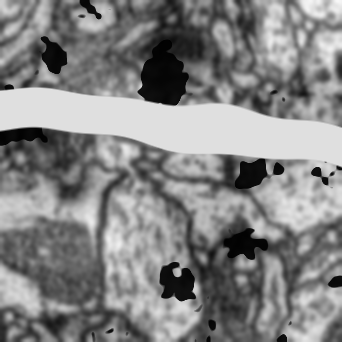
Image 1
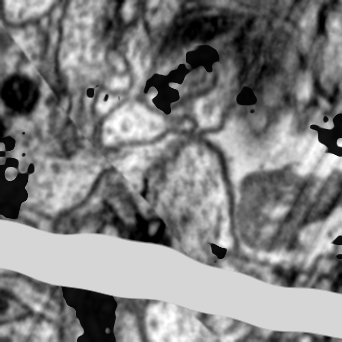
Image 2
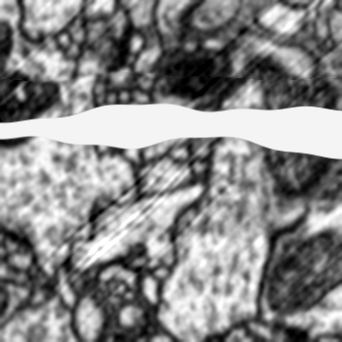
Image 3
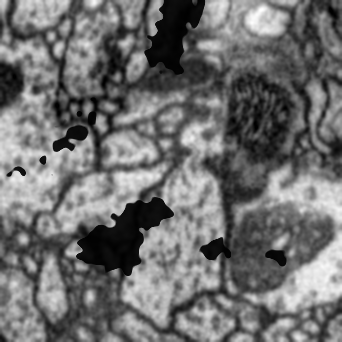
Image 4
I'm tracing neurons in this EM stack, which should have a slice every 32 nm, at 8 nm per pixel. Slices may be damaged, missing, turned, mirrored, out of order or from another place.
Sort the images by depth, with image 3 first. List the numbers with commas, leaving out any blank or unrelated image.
3, 4, 1, 2

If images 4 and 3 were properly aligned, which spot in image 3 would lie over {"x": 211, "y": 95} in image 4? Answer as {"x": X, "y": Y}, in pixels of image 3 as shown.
{"x": 248, "y": 91}

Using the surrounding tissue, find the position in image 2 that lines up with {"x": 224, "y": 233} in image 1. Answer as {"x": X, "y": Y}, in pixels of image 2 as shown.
{"x": 130, "y": 207}

